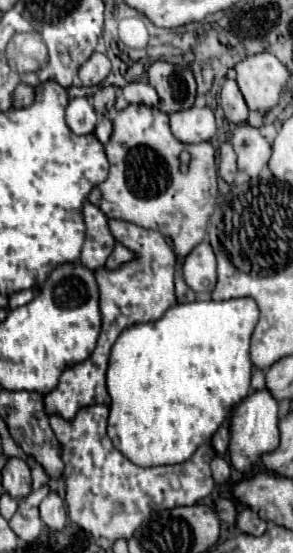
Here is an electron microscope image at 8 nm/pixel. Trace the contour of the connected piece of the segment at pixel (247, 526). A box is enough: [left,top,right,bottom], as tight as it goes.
[238,509,266,535]

